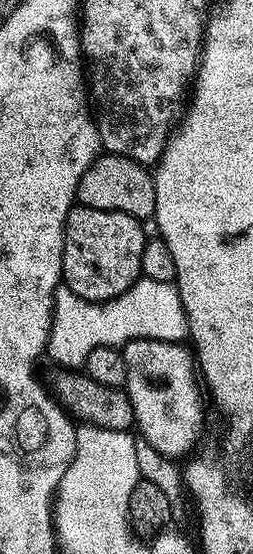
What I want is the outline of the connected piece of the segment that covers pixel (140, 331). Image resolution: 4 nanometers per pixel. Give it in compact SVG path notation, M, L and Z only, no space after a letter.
M141 277L134 285L130 285L130 289L126 289L126 293L105 303L86 301L63 285L56 288L56 307L52 311L52 332L48 338L46 355L58 366L83 368L86 357L90 357L90 353L93 349L98 349L98 345L123 348L132 339L157 339L167 343L180 343L188 339L188 318L175 282L163 283Z

